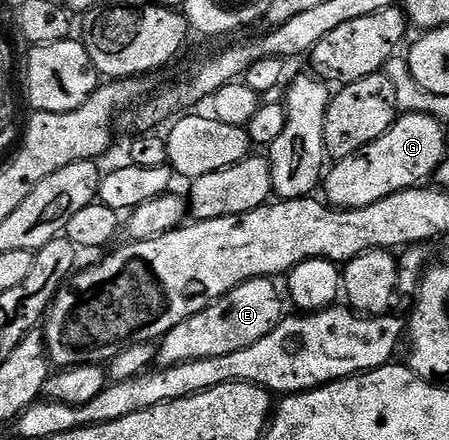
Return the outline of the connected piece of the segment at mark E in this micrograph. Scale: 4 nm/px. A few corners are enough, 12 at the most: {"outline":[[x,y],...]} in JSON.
{"outline":[[251,278],[163,335],[160,367],[257,344],[284,295]]}

